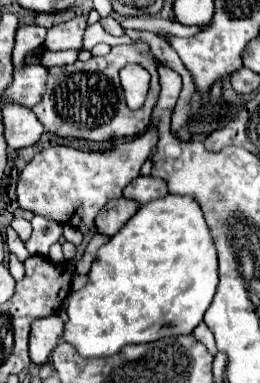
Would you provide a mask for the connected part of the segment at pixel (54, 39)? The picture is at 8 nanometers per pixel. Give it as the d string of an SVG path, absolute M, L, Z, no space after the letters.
M76 16L64 24L52 26L48 30L44 48L46 50L68 50L82 46L82 34L86 28L86 16Z

